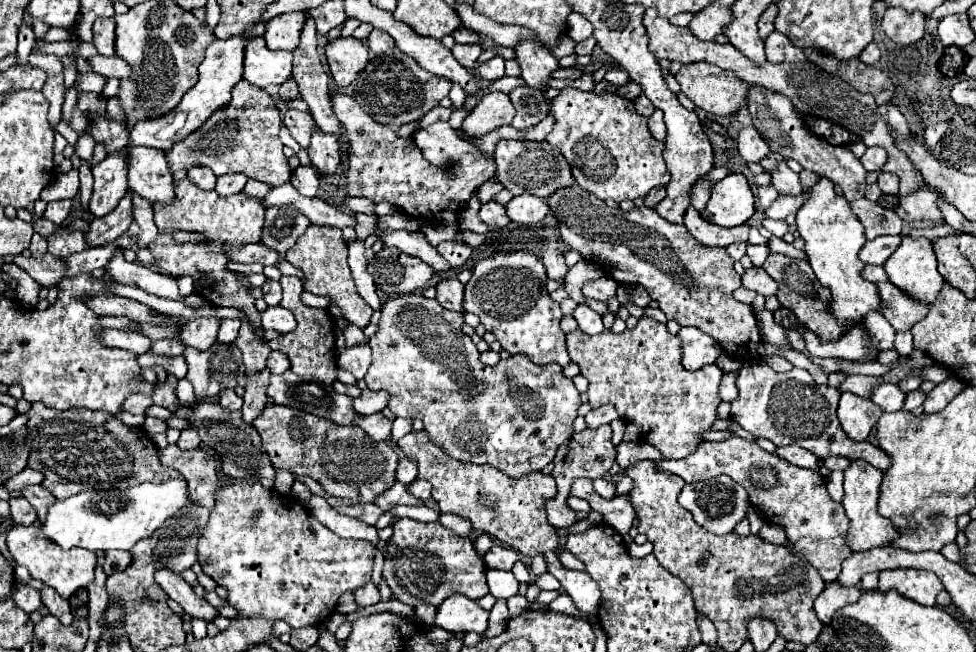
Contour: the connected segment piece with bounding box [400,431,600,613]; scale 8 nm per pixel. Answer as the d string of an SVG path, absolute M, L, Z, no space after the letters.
M410 431L404 435L404 447L400 449L406 457L416 459L418 477L432 483L432 497L440 505L440 513L454 513L468 519L474 529L486 531L490 537L522 555L544 555L548 573L552 573L562 583L562 589L574 599L580 611L590 613L600 607L600 589L592 577L588 577L588 573L566 569L560 563L560 539L556 535L556 527L552 527L546 519L546 501L556 497L556 481L552 475L530 471L520 479L512 479L492 465L456 461L448 457L448 453L444 453L440 447L432 445L426 431Z

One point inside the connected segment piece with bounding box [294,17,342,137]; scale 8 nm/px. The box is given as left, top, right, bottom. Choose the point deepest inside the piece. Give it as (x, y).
(308, 73)

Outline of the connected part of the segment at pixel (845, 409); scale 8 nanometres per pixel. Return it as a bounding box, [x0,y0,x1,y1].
[838,393,880,441]

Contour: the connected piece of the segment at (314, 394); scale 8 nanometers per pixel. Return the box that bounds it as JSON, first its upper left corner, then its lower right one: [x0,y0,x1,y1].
[266,371,356,425]

